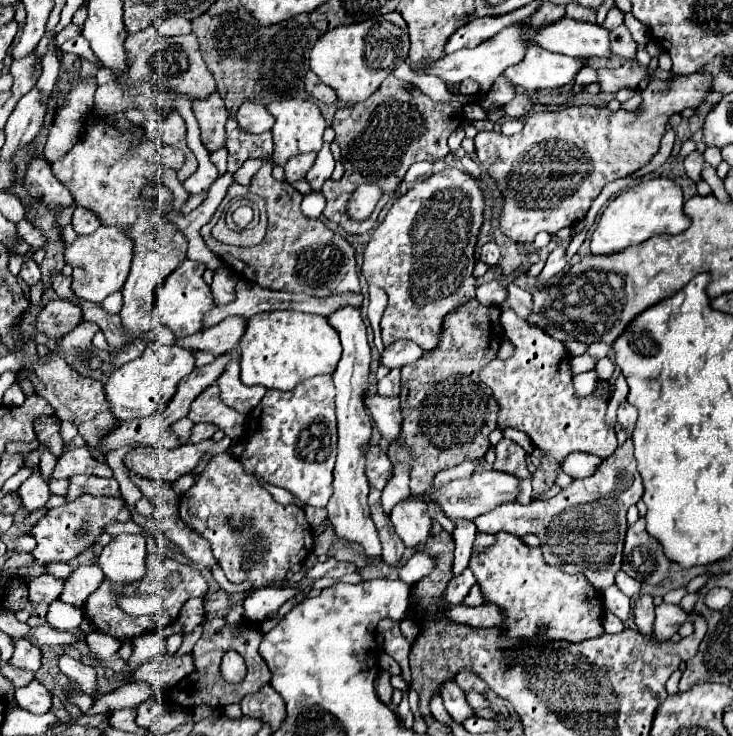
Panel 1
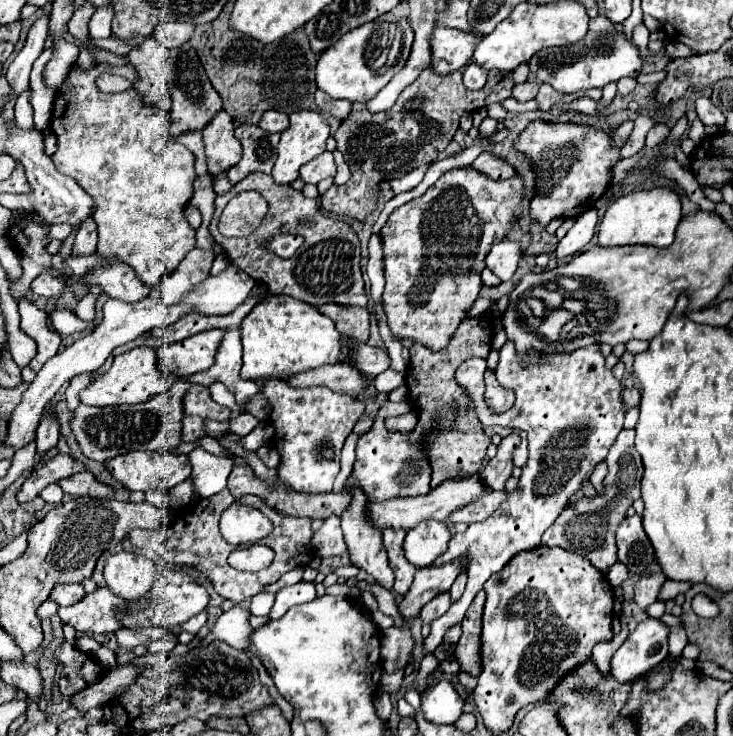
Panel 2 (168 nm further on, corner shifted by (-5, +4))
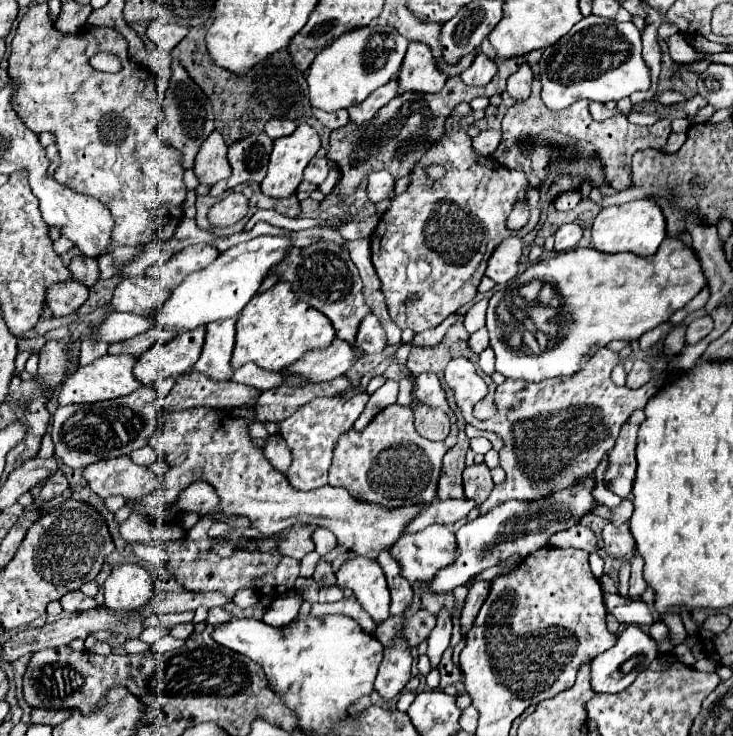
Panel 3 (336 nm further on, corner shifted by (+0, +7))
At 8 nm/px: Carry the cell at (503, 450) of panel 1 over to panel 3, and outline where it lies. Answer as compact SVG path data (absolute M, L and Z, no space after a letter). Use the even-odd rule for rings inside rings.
M485 463L467 467L463 471L463 487L465 487L465 497L473 499L473 501L477 501L481 505L487 499L489 491L493 489L489 467Z

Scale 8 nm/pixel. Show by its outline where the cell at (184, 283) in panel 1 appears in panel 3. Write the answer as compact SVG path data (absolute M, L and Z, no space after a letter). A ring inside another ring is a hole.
M189 245L175 253L167 263L155 263L147 269L147 275L165 281L169 289L175 289L189 273L205 269L219 257L219 251L211 245Z

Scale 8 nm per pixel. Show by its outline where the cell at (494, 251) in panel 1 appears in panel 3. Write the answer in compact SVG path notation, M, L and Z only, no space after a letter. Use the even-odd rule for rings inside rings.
M509 237L505 239L493 253L487 265L487 277L493 279L497 285L505 285L517 277L519 269L519 257L521 257L521 239Z

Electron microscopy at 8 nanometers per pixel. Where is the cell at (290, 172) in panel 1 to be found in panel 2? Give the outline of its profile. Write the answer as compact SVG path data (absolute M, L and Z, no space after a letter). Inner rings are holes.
M322 152L320 156L316 156L314 160L306 162L302 168L300 168L300 178L306 182L306 184L318 184L320 180L328 178L328 176L334 176L336 174L336 164L334 164L334 158L332 158L332 152Z

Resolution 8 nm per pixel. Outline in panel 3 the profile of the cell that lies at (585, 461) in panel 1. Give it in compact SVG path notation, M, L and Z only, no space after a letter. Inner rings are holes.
M607 523L603 529L603 547L605 553L613 559L629 559L635 549L635 541L629 531L629 525L615 527L613 523Z

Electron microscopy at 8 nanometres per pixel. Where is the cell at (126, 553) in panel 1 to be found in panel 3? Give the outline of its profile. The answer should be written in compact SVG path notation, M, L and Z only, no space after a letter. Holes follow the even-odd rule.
M117 565L103 585L105 607L115 613L131 613L141 609L153 595L149 571L139 565Z

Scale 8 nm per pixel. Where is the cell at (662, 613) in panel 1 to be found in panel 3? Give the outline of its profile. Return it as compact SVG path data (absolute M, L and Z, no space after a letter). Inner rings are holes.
M629 625L625 631L619 635L617 643L613 649L601 653L601 657L595 657L591 663L591 689L595 693L621 693L627 689L635 677L649 667L649 663L657 657L657 643L653 637L641 631L639 625Z

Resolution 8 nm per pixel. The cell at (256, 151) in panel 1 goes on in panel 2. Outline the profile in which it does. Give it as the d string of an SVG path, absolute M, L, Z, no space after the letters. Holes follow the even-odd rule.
M240 124L236 128L236 138L240 140L244 154L242 160L228 170L228 178L232 184L246 178L250 172L266 172L270 174L276 162L276 144L280 134L262 132L256 124Z

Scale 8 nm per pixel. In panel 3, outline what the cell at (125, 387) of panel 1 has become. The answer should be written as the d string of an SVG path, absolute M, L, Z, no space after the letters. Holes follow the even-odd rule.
M103 355L95 359L93 363L79 367L71 377L63 381L63 387L59 391L59 405L71 405L71 403L97 403L107 401L115 397L125 397L141 387L141 383L133 377L133 365L135 357L125 355Z

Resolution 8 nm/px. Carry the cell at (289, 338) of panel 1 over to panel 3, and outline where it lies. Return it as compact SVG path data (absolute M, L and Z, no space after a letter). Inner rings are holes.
M281 281L275 287L257 293L257 297L253 297L253 301L249 301L249 305L241 311L237 319L231 365L233 369L237 369L253 361L261 369L281 371L311 349L327 349L333 337L335 333L333 325L329 325L329 319L323 313L317 313L317 309L313 309L311 305L305 305L305 301L295 299L291 285Z

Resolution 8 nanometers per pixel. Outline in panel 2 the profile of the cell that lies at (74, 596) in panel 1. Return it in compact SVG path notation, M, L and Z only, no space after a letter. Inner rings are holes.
M98 586L94 592L86 594L80 602L72 606L60 606L58 614L64 624L74 626L78 632L94 632L108 634L120 628L114 612L126 604L118 596L112 594L108 586Z

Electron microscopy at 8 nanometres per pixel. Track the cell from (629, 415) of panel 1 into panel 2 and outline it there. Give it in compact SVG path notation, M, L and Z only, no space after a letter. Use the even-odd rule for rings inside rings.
M624 388L622 392L622 400L624 400L624 406L626 408L636 408L640 404L640 390L638 388Z

